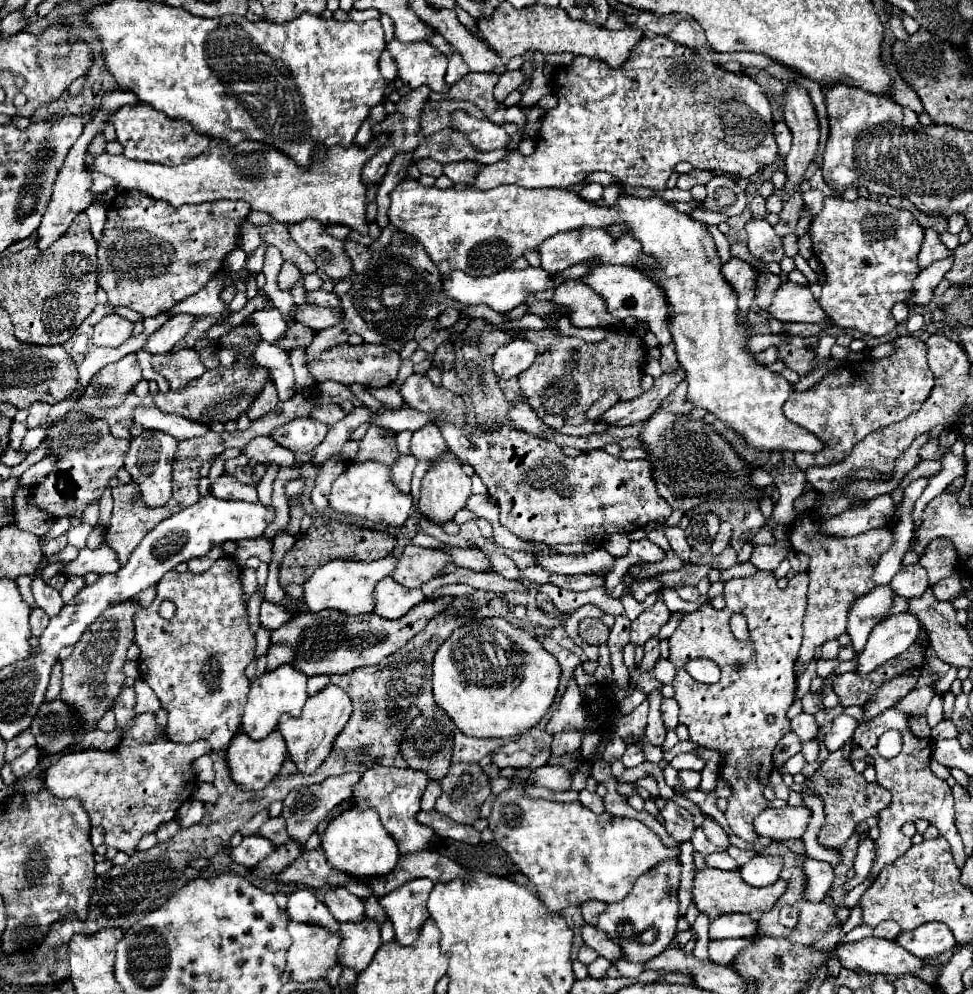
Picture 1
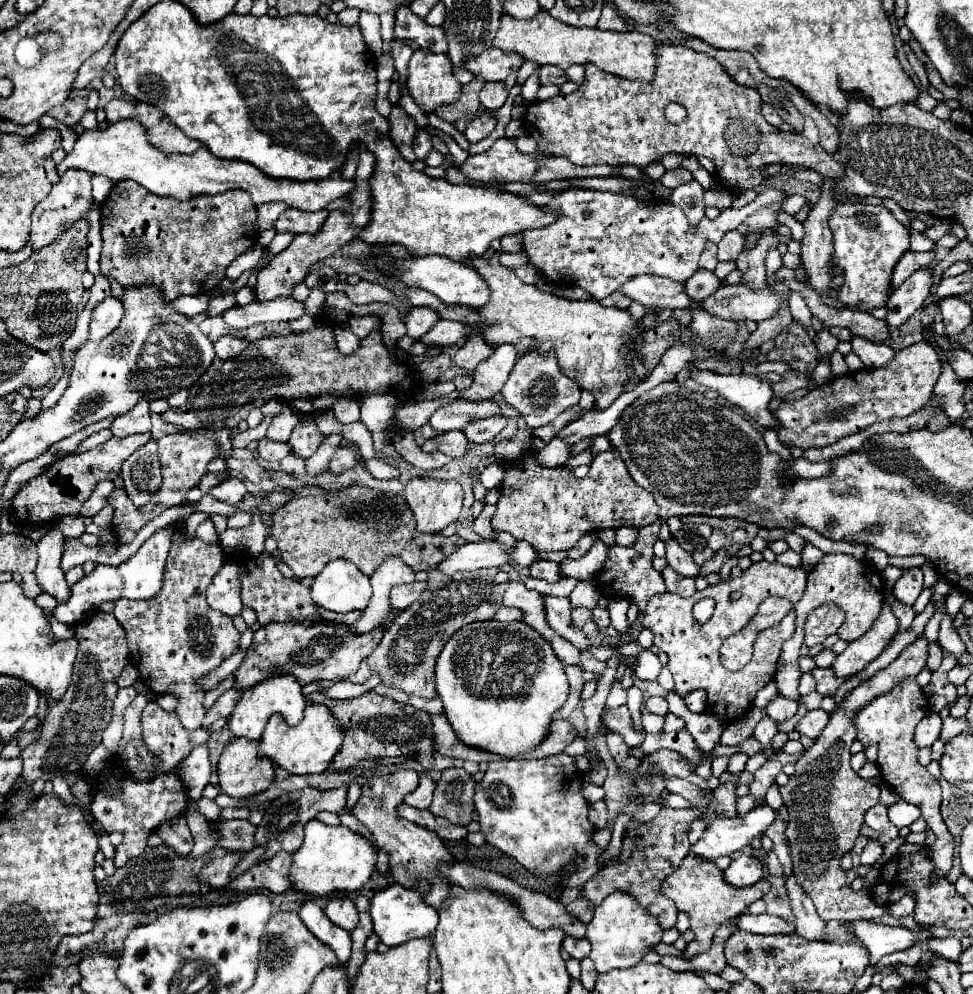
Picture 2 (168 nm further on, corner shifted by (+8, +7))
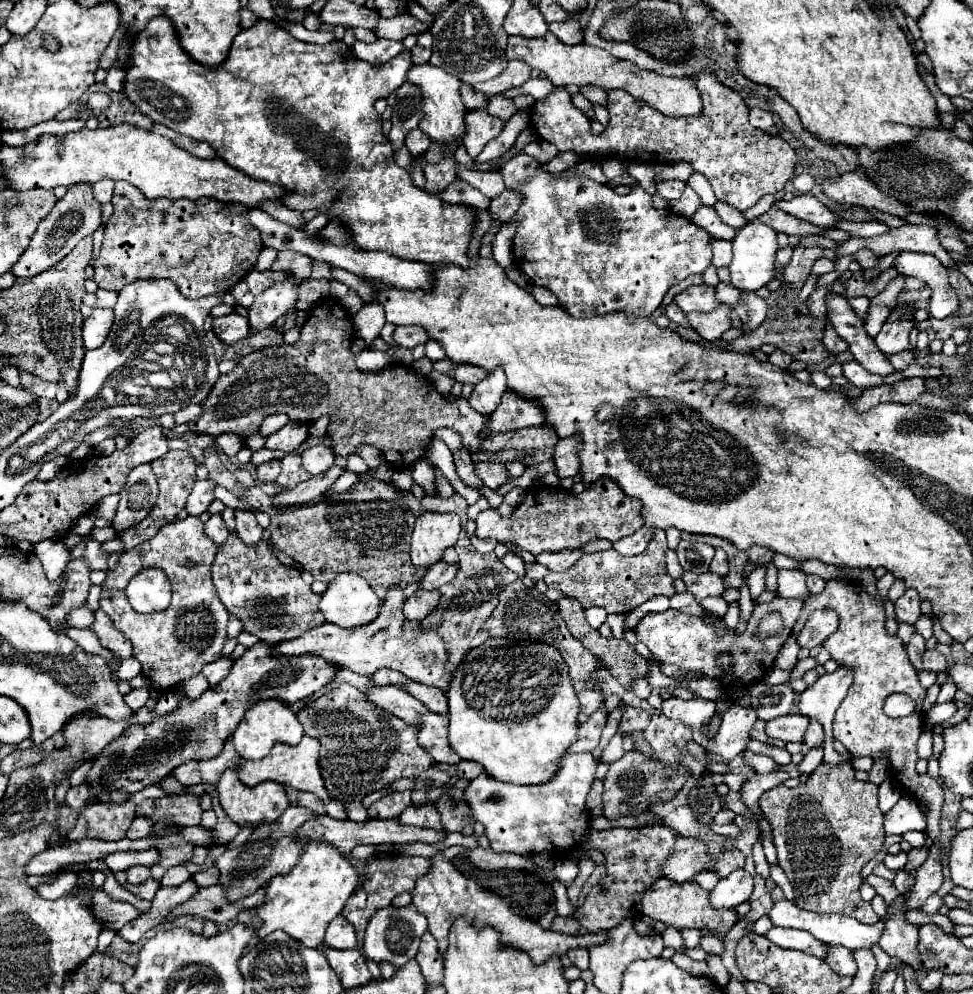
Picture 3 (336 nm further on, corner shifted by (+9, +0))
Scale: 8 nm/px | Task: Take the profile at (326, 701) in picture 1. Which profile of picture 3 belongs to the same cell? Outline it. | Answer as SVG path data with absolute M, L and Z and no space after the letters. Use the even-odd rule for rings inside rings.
M304 735L302 741L298 745L284 745L284 743L274 743L274 747L270 749L270 753L264 759L258 761L240 761L240 781L246 783L248 787L254 787L262 781L276 781L282 785L290 785L294 789L300 791L312 791L316 793L324 803L326 803L326 813L334 819L346 819L346 811L344 807L338 807L338 803L334 799L330 799L322 777L320 777L320 765L318 765L318 751L320 751L320 741L316 741L314 737Z

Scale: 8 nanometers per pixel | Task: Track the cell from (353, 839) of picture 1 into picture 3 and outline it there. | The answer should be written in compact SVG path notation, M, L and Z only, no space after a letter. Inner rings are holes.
M310 841L304 845L300 861L286 875L276 875L266 889L266 903L258 907L258 917L264 925L258 935L264 939L268 933L280 929L308 947L320 947L328 923L344 909L348 897L360 883L358 869L352 861L330 843Z

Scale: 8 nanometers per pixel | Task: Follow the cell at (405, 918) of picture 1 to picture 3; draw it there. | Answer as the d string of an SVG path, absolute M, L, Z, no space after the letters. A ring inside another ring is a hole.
M388 905L388 907L384 907L372 915L368 929L366 929L362 953L364 953L364 957L368 957L376 963L388 961L394 967L400 967L406 961L410 961L412 957L416 957L420 939L426 931L428 931L428 923L426 923L424 915L420 915L412 905L406 905L406 907Z

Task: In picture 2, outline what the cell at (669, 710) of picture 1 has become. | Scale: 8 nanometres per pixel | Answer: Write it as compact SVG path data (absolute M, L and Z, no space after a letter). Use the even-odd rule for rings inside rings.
M651 696L649 700L645 700L645 706L643 706L647 712L651 714L667 714L667 700L665 698L659 698L659 696Z

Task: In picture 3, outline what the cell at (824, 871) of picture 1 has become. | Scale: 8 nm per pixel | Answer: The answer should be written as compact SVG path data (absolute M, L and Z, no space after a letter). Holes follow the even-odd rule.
M828 947L826 963L840 975L852 975L856 973L856 961L852 957L852 951L844 947Z

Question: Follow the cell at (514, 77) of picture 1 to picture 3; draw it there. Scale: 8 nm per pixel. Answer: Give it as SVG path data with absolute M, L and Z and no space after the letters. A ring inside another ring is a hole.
M500 93L500 95L494 95L494 97L490 97L484 109L488 111L488 115L500 117L504 123L506 123L506 121L508 121L508 119L510 119L510 117L516 113L516 107L514 107L512 99L504 97L502 93Z

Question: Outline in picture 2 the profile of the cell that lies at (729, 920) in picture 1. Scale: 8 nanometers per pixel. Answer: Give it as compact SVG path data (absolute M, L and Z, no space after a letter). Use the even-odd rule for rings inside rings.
M741 914L737 920L737 928L753 934L793 934L795 932L795 926L791 922L771 914L761 914L761 916Z

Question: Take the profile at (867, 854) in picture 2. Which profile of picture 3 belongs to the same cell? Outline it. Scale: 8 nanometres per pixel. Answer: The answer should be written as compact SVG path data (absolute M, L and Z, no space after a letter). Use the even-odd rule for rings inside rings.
M901 851L900 853L894 855L888 853L885 857L884 864L891 870L903 869L908 861L907 853Z

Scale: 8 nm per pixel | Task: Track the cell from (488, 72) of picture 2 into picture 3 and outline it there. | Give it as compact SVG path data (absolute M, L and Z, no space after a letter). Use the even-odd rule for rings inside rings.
M508 61L508 67L498 77L494 77L486 83L476 83L476 85L472 85L472 89L480 91L484 95L496 95L496 93L504 93L506 89L520 87L522 83L528 81L528 77L530 77L530 67L526 63Z

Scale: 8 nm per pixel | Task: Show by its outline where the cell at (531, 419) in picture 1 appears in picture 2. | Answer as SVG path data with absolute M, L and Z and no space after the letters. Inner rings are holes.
M457 400L451 406L443 406L439 408L429 424L437 430L437 432L447 432L447 430L463 430L465 424L469 424L471 420L477 418L485 418L485 416L497 416L499 414L499 406L493 400L487 402L465 402L465 400Z

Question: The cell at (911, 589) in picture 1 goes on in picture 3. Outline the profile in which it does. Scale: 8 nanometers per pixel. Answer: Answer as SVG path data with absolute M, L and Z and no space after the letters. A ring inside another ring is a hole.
M906 589L904 595L894 603L896 605L896 619L904 623L916 623L920 617L920 597L916 589Z

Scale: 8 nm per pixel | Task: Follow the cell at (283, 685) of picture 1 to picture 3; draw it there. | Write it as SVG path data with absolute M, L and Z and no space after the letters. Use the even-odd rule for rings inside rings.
M262 699L260 703L256 703L246 711L244 719L240 721L240 725L232 735L232 741L242 759L262 759L268 755L268 751L276 741L296 745L302 739L302 735L304 735L304 729L288 703L280 699Z

